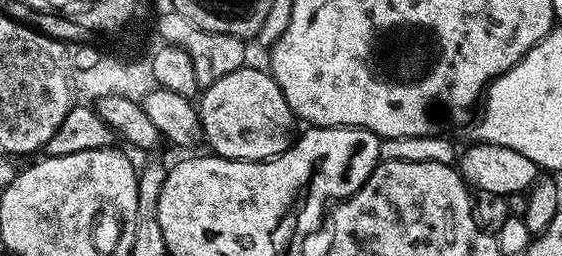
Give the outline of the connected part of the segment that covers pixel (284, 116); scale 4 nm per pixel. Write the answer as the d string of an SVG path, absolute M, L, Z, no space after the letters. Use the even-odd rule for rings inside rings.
M250 67L224 74L220 82L212 82L212 86L205 88L202 101L197 101L202 135L215 156L229 160L271 160L287 152L296 139L296 117L280 86L269 71Z

